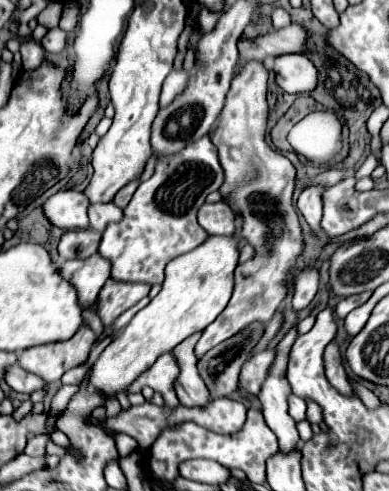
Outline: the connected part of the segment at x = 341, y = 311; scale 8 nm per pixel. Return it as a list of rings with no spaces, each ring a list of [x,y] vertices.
[[[359,293],[359,295],[353,295],[353,297],[345,297],[345,299],[341,299],[341,301],[337,303],[337,307],[335,307],[335,315],[337,315],[339,319],[347,317],[349,311],[353,311],[353,309],[359,307],[359,305],[363,305],[369,297],[371,297],[371,293]]]

